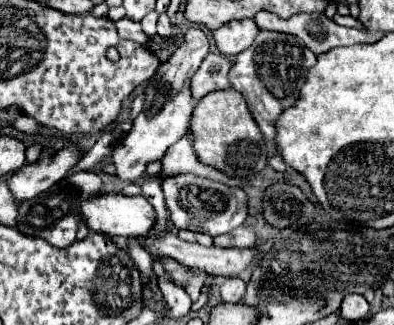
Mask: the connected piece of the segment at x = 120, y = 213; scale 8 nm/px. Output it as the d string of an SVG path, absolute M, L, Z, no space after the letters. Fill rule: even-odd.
M98 194L94 198L90 198L88 202L82 202L78 208L80 220L92 230L92 232L100 232L100 234L108 234L110 238L114 236L122 236L122 238L130 238L130 236L146 236L154 222L154 208L152 204L142 196L126 196L126 194Z

